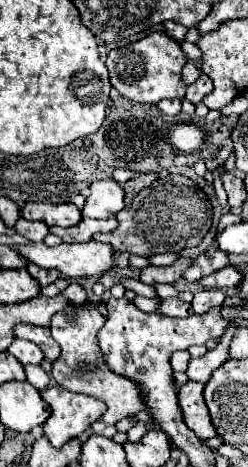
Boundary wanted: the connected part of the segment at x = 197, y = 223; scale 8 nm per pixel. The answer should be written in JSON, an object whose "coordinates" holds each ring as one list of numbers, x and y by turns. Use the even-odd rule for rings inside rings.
{"coordinates":[[167,175,157,179,151,189,143,189,127,209,127,213,117,213,119,227,113,233,101,233,97,241,111,243,117,253,129,251,135,255,157,255,171,249,183,249,185,245,195,245,201,241,213,225,213,205,207,193,185,175]]}

